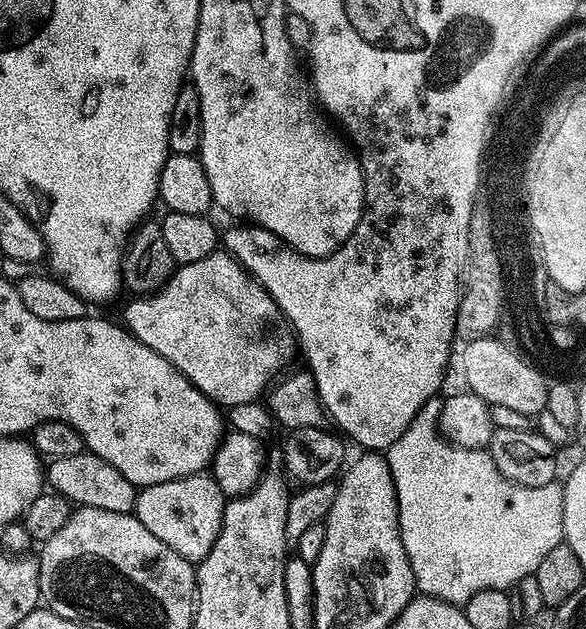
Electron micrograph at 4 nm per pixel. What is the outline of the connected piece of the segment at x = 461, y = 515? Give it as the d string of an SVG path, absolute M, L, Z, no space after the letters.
M428 402L418 414L411 419L411 424L396 440L391 441L390 448L386 449L385 457L391 470L391 476L395 483L396 502L399 510L399 533L401 542L405 546L407 555L407 566L410 575L420 584L422 591L427 594L441 593L442 599L450 600L456 606L466 605L476 591L474 584L475 575L478 572L491 571L495 576L523 576L534 573L541 558L553 550L564 539L563 535L563 489L558 483L540 485L537 488L526 488L524 484L514 484L511 480L505 479L497 470L497 466L491 461L490 451L483 448L460 448L444 438L433 427L433 421L437 416L437 408L434 403Z

